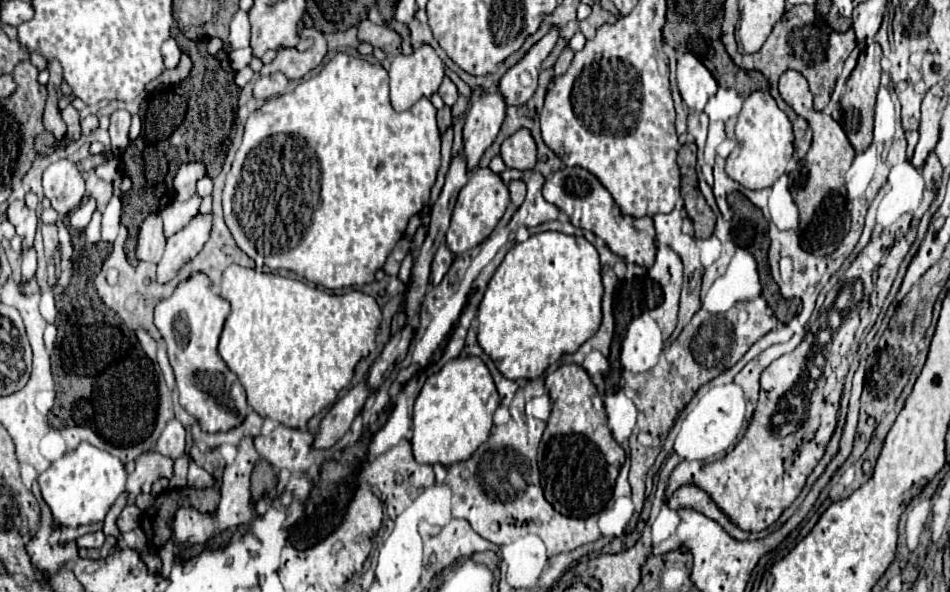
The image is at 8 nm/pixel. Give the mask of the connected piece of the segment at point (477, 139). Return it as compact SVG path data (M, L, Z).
M498 91L484 93L478 101L472 103L462 129L464 159L468 171L472 171L478 165L484 151L494 143L500 125L504 121L504 113L506 113L506 103Z

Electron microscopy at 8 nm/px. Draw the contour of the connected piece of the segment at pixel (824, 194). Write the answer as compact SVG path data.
M786 71L780 77L780 95L800 117L808 121L814 131L812 147L808 149L806 157L798 161L798 167L790 173L790 193L796 207L800 209L800 245L812 255L830 255L850 231L844 175L854 161L854 149L838 121L834 121L830 115L814 111L812 93L800 73Z

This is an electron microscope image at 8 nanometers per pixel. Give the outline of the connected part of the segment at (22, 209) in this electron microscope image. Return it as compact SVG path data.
M22 199L8 203L6 215L8 215L8 221L16 227L16 233L18 235L26 237L26 241L32 241L34 239L38 217L36 217L36 211L28 209Z

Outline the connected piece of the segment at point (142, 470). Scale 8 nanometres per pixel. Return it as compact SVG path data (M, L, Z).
M150 449L146 453L140 455L140 459L136 461L136 471L132 475L128 475L128 505L134 503L134 497L140 493L150 493L152 485L158 479L170 479L172 477L172 459L170 457L162 457L158 451Z

